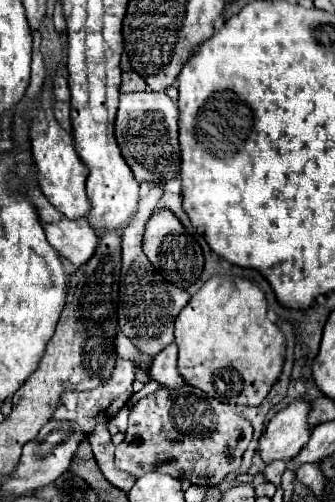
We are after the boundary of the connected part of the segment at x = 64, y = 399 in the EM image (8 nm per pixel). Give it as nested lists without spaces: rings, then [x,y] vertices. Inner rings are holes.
[[[117,359],[115,363],[115,369],[111,373],[111,377],[91,389],[91,391],[65,391],[61,393],[61,399],[59,399],[59,407],[55,409],[53,417],[51,419],[59,419],[59,421],[73,421],[79,425],[79,429],[89,435],[89,423],[91,425],[103,425],[103,423],[109,423],[117,411],[129,401],[129,397],[133,395],[133,389],[131,389],[131,383],[135,381],[135,371],[143,371],[147,373],[145,365],[141,365],[139,361],[125,361],[125,359]]]

